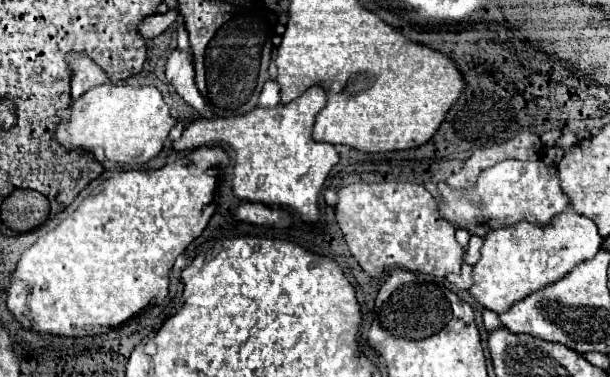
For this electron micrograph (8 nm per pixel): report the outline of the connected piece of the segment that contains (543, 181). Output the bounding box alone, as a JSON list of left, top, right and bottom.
[438,160,570,236]

